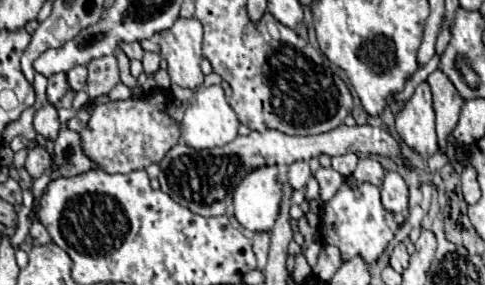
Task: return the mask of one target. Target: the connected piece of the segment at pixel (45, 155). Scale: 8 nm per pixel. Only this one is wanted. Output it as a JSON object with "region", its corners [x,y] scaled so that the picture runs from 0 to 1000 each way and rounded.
{"region":[[[72,509],[72,516],[60,516],[60,544],[56,544],[56,565],[52,565],[52,593],[64,607],[68,628],[85,621],[89,600],[105,579],[105,551],[101,551],[101,530],[85,509]]]}

